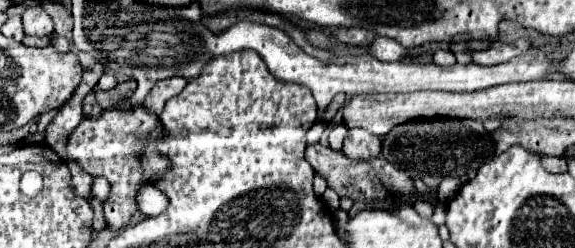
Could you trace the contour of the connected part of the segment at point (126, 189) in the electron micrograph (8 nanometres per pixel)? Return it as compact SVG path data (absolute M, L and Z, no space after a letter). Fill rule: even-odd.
M133 107L127 111L111 109L103 111L97 119L85 117L67 137L67 161L77 163L93 177L107 177L111 185L111 193L105 199L105 219L111 229L119 231L139 215L135 201L137 191L149 183L149 179L163 175L169 169L169 161L155 151L161 141L163 125L145 107Z

